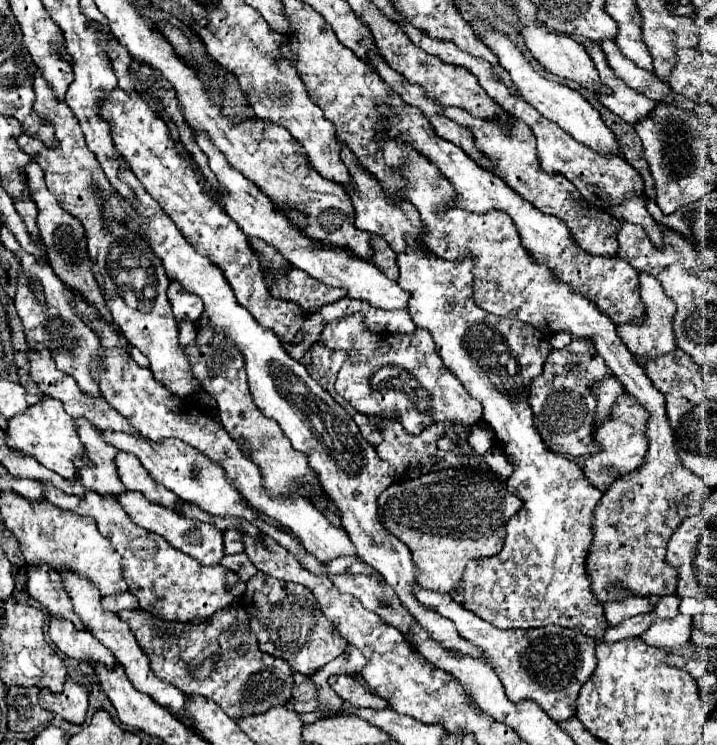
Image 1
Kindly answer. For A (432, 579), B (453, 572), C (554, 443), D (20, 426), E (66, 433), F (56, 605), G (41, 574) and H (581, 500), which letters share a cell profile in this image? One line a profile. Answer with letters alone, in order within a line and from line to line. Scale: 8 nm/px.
A B
C
D E
F G
H

